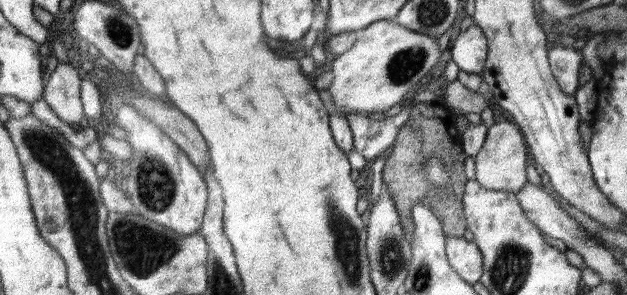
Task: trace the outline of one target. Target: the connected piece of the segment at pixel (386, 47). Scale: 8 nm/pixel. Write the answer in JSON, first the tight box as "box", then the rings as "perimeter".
{"box":[326,20,442,115],"perimeter":[[[394,20],[371,23],[360,31],[348,51],[329,58],[327,67],[333,79],[326,90],[337,108],[334,114],[370,115],[393,108],[411,95],[413,87],[439,62],[442,53],[437,38],[413,32]]]}

